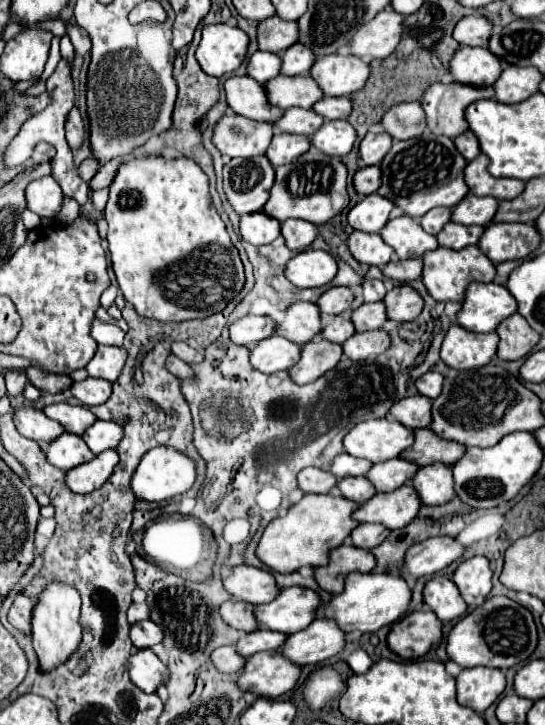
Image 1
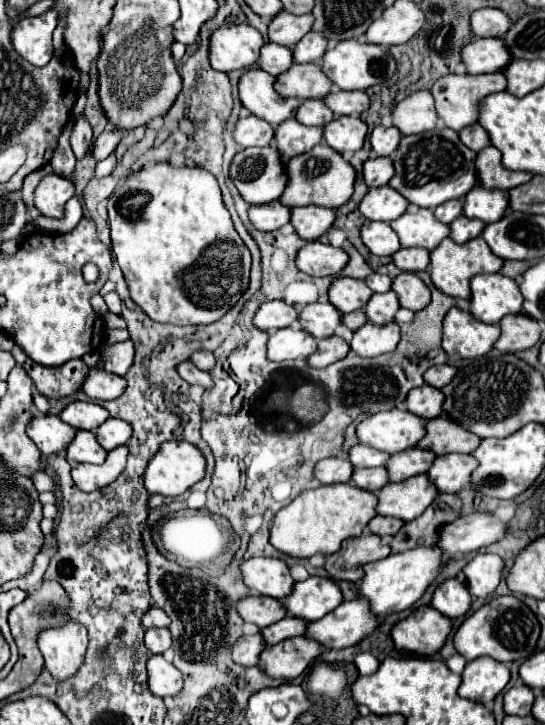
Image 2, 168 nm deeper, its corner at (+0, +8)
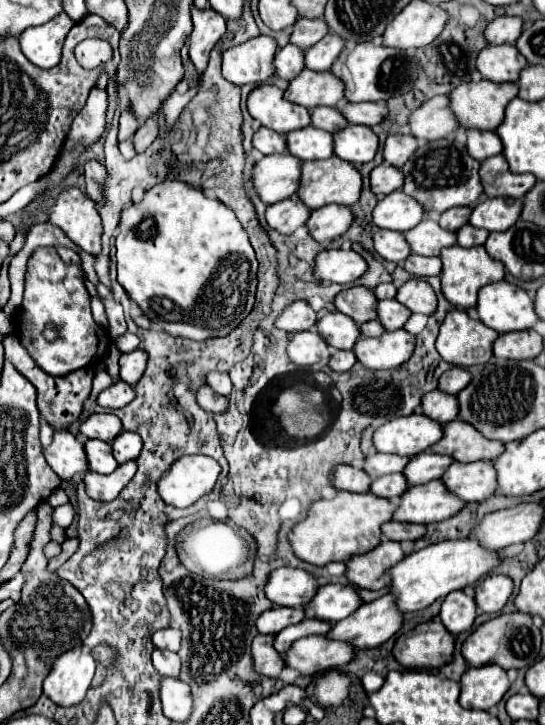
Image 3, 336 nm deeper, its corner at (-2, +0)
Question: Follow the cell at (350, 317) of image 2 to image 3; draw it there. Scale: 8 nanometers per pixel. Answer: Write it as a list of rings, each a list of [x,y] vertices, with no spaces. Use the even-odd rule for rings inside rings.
[[[375,319],[375,321],[367,321],[367,323],[363,323],[359,329],[361,329],[363,337],[381,337],[381,333],[385,333],[383,325],[381,325],[377,319]]]

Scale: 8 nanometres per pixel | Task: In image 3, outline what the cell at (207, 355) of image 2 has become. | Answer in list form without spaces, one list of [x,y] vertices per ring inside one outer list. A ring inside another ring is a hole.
[[[209,373],[209,375],[207,375],[207,383],[209,383],[209,387],[211,387],[215,393],[219,393],[219,395],[223,395],[223,397],[229,397],[229,393],[231,393],[231,389],[233,389],[231,379],[229,379],[229,375],[225,375],[225,373]]]

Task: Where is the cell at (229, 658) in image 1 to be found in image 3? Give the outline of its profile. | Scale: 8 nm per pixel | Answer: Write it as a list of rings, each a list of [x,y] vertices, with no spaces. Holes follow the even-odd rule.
[[[257,635],[253,639],[253,647],[251,647],[255,671],[261,675],[267,675],[267,677],[279,677],[285,667],[283,657],[273,647],[273,639],[275,639],[273,635]]]

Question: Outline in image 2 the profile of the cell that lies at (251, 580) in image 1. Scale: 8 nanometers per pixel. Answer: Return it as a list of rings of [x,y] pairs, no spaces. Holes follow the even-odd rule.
[[[255,557],[243,561],[241,575],[243,583],[251,591],[275,599],[285,599],[295,583],[285,563],[281,559],[269,559],[269,557]]]

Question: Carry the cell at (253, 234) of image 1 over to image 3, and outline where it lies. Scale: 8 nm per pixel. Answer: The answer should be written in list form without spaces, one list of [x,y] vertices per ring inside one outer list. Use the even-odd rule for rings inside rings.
[[[297,193],[285,201],[273,203],[267,209],[269,227],[277,229],[283,235],[291,235],[297,227],[305,225],[311,215],[311,209],[305,209],[305,203],[297,197]]]

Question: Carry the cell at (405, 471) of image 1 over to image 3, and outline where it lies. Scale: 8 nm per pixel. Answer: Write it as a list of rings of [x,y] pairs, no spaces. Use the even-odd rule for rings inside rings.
[[[425,451],[425,453],[419,453],[419,455],[411,457],[403,475],[407,477],[409,485],[423,485],[427,481],[439,479],[441,473],[445,473],[445,469],[451,463],[453,463],[453,459],[449,459],[447,455]]]

